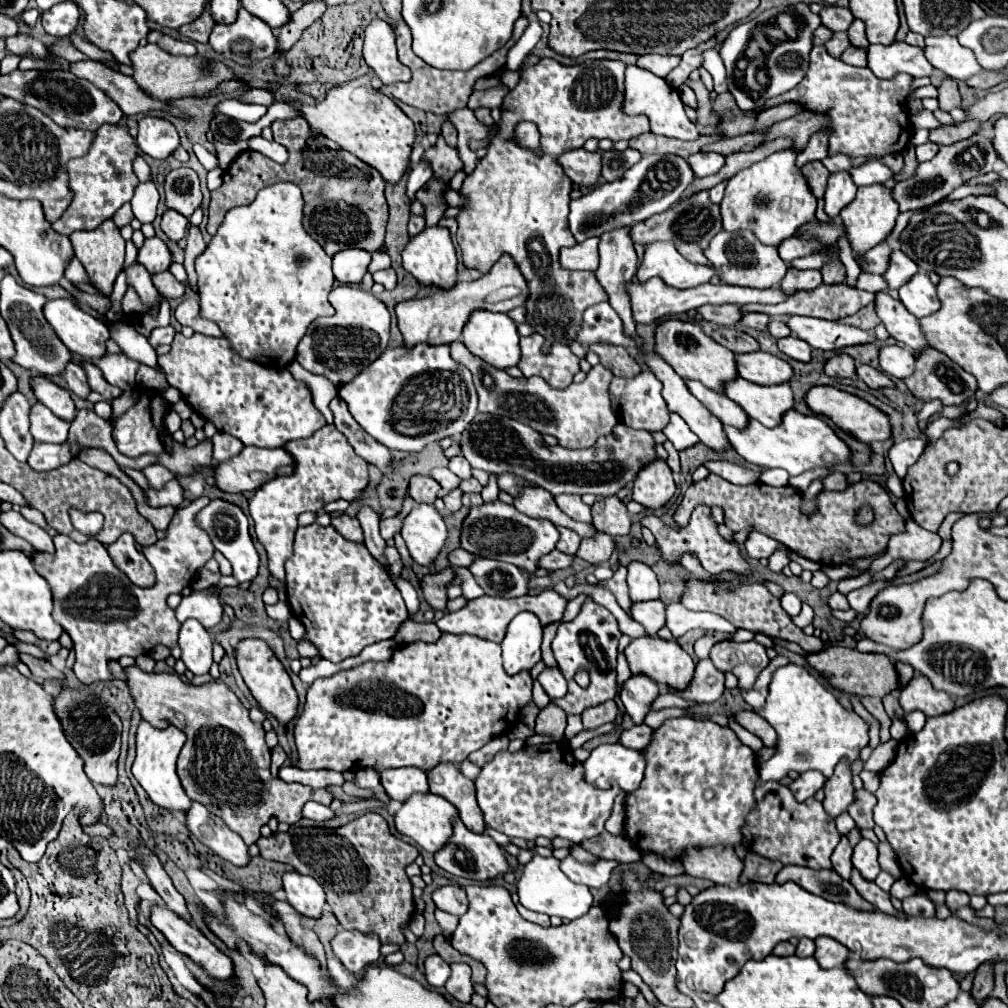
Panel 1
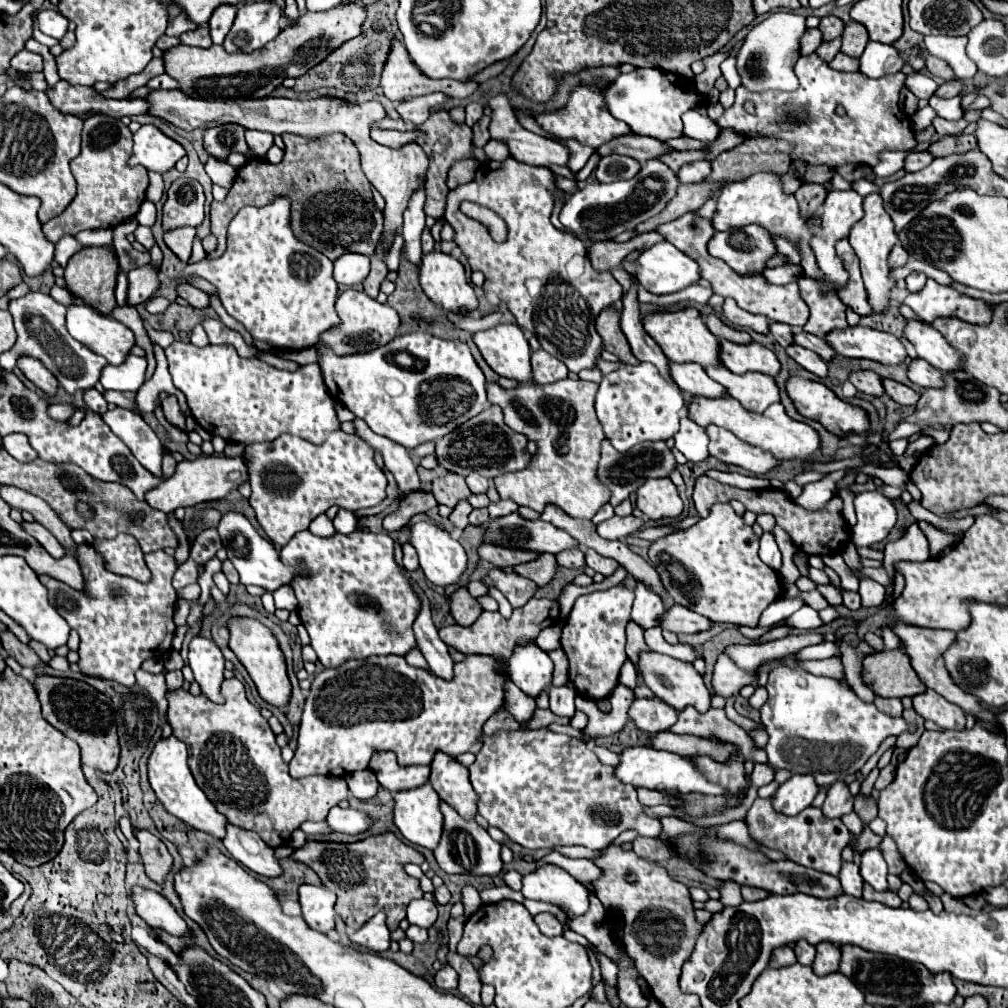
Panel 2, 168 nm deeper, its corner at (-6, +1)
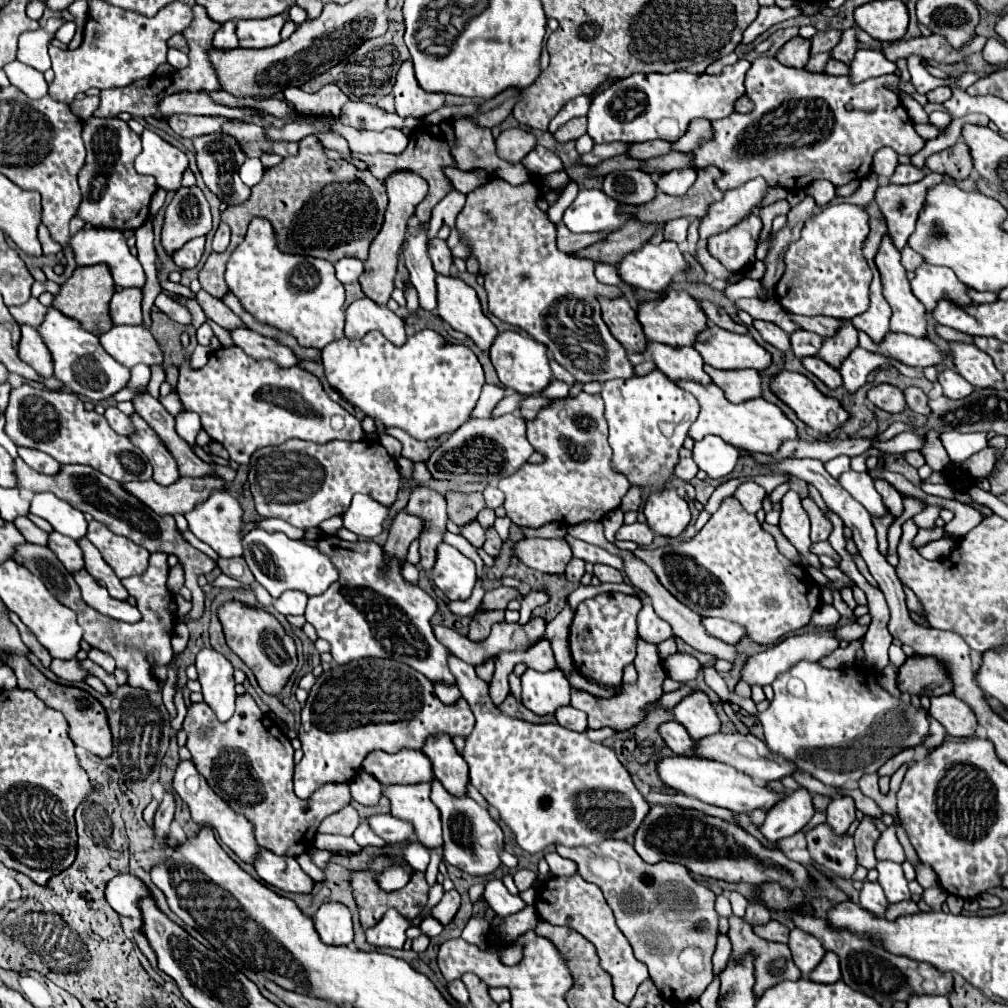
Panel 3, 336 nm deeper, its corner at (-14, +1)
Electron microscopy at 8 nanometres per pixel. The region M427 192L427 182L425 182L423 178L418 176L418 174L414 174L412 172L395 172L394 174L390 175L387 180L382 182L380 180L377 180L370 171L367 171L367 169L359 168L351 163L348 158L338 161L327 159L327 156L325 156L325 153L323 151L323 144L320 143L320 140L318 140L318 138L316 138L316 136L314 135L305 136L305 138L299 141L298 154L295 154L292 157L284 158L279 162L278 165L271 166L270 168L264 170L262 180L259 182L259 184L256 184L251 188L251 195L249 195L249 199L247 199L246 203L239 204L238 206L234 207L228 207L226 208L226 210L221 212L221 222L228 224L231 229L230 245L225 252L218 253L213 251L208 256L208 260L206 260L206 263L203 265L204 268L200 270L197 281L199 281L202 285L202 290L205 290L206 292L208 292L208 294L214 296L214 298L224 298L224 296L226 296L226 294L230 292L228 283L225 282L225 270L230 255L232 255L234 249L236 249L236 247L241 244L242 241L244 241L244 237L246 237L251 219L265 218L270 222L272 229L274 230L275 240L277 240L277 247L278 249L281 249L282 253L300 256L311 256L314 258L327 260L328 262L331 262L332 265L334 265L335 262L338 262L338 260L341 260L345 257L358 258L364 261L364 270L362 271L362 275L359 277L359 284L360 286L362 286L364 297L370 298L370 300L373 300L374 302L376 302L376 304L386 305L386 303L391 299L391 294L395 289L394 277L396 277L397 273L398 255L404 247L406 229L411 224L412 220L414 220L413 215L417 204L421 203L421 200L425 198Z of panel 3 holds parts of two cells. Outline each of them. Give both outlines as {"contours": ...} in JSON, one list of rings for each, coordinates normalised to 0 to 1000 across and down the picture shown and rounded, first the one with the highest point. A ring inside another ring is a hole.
{"contours":[[[[312,134],[303,135],[297,140],[296,153],[282,157],[276,164],[262,169],[260,179],[249,187],[249,193],[244,201],[226,205],[219,210],[219,220],[226,222],[229,227],[228,243],[223,250],[211,249],[206,254],[195,279],[200,283],[200,288],[212,296],[220,297],[228,290],[226,281],[223,280],[224,263],[232,247],[242,239],[249,217],[254,216],[263,216],[268,220],[273,238],[275,238],[275,245],[280,251],[309,254],[324,258],[329,263],[342,255],[363,259],[367,241],[379,226],[384,202],[385,195],[381,181],[374,179],[364,168],[354,166],[345,157],[335,160],[324,158],[317,139]]],[[[392,171],[381,180],[381,183],[385,202],[381,210],[379,226],[367,241],[364,258],[361,259],[361,268],[356,275],[361,295],[377,303],[383,303],[388,297],[392,287],[391,275],[394,271],[395,253],[401,245],[403,227],[411,218],[414,202],[418,201],[425,190],[424,181],[409,171]]]]}

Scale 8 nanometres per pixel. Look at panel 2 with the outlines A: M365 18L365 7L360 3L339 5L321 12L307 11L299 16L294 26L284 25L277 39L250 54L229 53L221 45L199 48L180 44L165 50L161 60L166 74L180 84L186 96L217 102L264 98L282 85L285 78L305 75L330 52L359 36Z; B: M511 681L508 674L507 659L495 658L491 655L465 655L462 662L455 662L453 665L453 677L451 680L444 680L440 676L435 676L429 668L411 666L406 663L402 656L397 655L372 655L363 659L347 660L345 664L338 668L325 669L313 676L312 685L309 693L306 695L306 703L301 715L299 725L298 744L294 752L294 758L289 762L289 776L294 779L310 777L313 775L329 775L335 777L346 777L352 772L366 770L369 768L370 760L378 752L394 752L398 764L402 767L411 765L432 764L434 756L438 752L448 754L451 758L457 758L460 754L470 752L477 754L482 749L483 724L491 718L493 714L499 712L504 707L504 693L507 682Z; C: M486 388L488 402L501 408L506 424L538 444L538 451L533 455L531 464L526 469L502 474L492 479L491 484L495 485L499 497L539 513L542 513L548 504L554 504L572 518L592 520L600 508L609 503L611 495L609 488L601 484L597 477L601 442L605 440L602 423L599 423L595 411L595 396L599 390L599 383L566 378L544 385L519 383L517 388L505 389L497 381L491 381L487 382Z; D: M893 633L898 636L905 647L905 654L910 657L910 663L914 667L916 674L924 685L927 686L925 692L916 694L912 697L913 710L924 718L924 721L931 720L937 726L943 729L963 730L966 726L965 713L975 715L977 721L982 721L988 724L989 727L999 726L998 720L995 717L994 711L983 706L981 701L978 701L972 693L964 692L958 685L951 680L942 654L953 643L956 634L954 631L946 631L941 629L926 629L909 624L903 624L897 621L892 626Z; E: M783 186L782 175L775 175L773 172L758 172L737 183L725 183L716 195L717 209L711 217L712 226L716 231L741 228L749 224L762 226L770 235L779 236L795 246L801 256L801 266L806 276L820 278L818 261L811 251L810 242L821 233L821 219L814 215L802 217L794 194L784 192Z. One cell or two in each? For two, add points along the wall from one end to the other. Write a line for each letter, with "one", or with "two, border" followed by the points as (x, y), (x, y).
A: one
B: one
C: one
D: two, border (927, 688), (935, 690), (950, 702), (956, 703), (965, 712)
E: one

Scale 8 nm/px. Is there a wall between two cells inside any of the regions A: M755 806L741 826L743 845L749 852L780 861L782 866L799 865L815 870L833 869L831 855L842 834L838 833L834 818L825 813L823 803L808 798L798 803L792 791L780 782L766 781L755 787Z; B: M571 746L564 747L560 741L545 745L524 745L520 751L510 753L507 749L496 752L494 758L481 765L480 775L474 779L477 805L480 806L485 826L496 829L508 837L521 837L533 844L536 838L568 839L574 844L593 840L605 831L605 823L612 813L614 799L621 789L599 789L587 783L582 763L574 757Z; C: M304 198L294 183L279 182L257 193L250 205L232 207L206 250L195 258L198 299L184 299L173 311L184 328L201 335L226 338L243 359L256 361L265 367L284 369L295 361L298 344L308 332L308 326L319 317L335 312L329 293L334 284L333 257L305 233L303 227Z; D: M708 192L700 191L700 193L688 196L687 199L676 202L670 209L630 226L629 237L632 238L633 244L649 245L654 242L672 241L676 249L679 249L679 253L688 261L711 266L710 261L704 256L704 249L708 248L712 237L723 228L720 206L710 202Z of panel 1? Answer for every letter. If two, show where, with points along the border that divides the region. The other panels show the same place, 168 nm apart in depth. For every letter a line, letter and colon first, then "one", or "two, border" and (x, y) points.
A: one
B: one
C: two, border (198, 299), (199, 311), (211, 320), (225, 337)
D: one

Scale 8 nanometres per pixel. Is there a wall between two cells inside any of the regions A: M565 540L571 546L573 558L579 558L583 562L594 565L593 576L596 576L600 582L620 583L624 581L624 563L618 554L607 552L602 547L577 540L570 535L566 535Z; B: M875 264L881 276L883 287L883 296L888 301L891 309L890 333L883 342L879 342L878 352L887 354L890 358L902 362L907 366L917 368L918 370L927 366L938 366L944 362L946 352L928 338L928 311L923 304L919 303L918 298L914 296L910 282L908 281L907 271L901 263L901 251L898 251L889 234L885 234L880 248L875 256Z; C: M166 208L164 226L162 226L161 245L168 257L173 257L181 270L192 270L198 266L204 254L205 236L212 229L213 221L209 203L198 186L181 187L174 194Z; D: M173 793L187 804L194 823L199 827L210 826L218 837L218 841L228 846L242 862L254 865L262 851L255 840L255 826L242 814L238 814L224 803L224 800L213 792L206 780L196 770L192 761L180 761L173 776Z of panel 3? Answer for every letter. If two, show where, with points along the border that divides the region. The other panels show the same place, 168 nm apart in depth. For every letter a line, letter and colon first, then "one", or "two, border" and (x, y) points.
A: two, border (593, 564), (603, 563), (610, 565), (619, 569), (623, 574)
B: two, border (891, 331), (908, 334), (924, 338)
C: two, border (203, 237), (193, 237), (188, 240), (173, 256)
D: one

